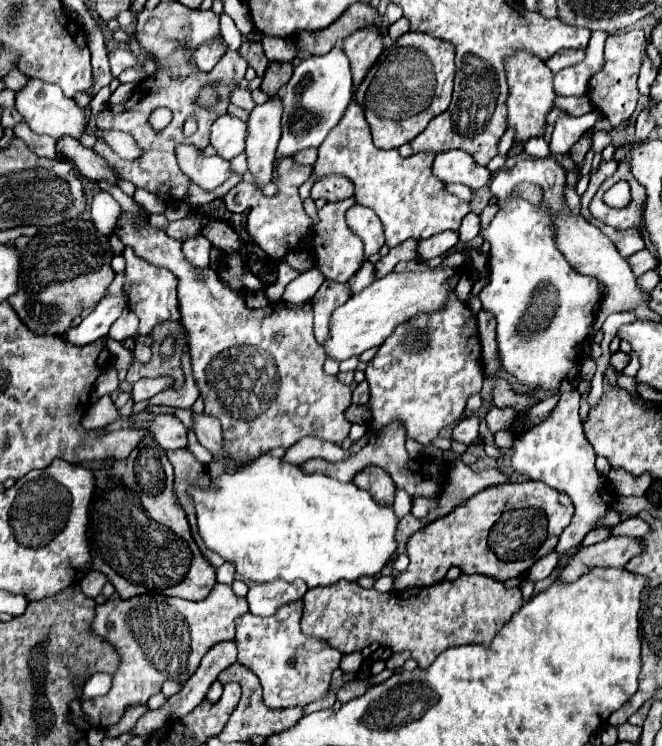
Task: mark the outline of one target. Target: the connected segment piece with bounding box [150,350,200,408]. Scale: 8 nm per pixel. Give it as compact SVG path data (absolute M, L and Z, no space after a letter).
M184 350L184 354L182 354L182 368L184 368L184 374L186 374L184 386L176 388L176 390L164 390L164 392L156 394L150 400L150 404L166 404L166 406L178 406L178 408L192 408L192 404L196 402L200 392L198 392L198 386L194 382L194 376L192 376L190 352L188 350Z

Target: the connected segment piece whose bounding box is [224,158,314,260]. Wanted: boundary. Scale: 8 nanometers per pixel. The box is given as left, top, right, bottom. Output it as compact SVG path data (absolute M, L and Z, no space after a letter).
M286 158L284 162L278 162L276 172L280 172L276 184L280 194L274 198L266 198L262 192L258 192L252 184L240 182L236 184L226 196L224 196L224 204L230 212L234 214L244 214L246 216L246 230L248 234L254 238L254 242L270 256L270 258L282 258L288 250L294 248L294 244L304 242L306 238L312 236L314 230L314 222L312 218L304 212L302 208L302 200L298 196L298 188L310 178L312 174L312 166L300 166L294 160Z

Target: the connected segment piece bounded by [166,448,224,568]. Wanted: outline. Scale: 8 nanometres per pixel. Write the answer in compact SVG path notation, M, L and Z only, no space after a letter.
M187 449L169 450L166 452L167 457L174 466L174 490L176 490L176 500L178 504L182 506L184 514L186 514L186 520L190 524L190 530L192 530L192 536L202 552L202 556L214 566L214 568L220 568L224 564L224 558L220 558L216 552L208 550L198 534L198 526L196 526L196 512L194 512L194 506L192 506L192 500L190 496L186 494L186 486L192 486L192 484L198 484L198 486L208 486L210 484L210 476L208 476L208 470L206 466L202 466L195 456Z

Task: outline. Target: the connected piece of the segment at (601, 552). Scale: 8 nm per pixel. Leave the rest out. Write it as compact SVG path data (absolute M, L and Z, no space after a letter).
M628 536L608 538L608 540L588 546L588 548L582 546L562 566L556 580L576 582L576 578L588 574L588 570L592 570L592 568L622 568L630 558L634 558L640 552L642 552L642 548L640 548L638 538L628 538Z

